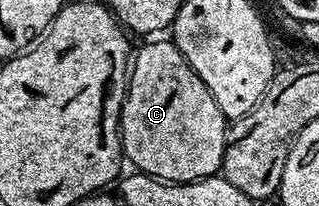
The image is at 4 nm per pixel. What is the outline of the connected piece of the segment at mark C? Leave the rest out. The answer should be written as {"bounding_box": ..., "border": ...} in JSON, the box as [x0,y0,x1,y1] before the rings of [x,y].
{"bounding_box":[118,40,228,182],"border":[[[150,40],[147,46],[137,47],[136,53],[132,58],[132,65],[128,71],[128,81],[126,83],[126,99],[122,105],[122,115],[120,116],[120,124],[118,130],[122,133],[122,152],[127,163],[130,162],[135,171],[147,174],[153,178],[159,178],[161,182],[195,182],[201,178],[215,177],[221,171],[222,161],[224,160],[224,152],[228,141],[228,120],[224,116],[224,112],[220,112],[220,104],[216,104],[216,100],[212,100],[212,92],[208,92],[208,88],[204,84],[204,80],[200,80],[200,76],[196,76],[196,72],[188,64],[188,60],[184,60],[184,56],[174,46],[173,41],[154,42],[158,40]]]}

